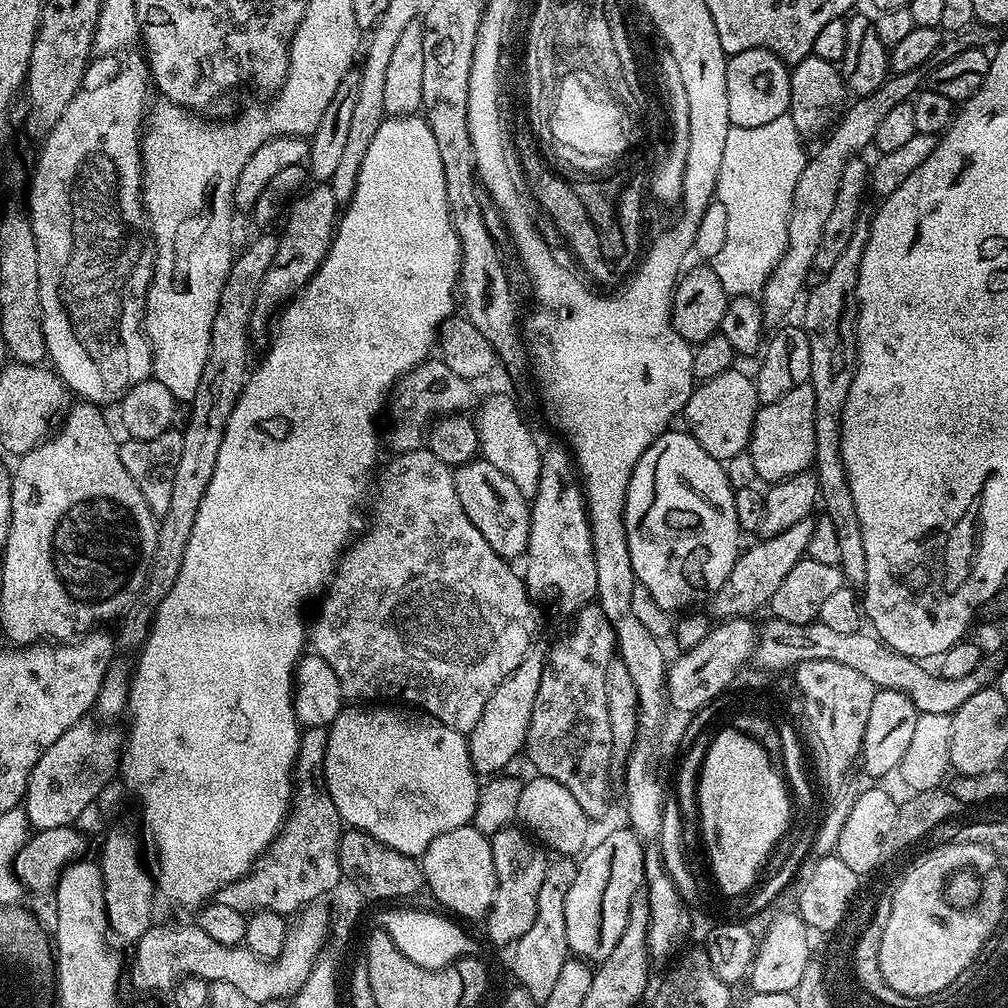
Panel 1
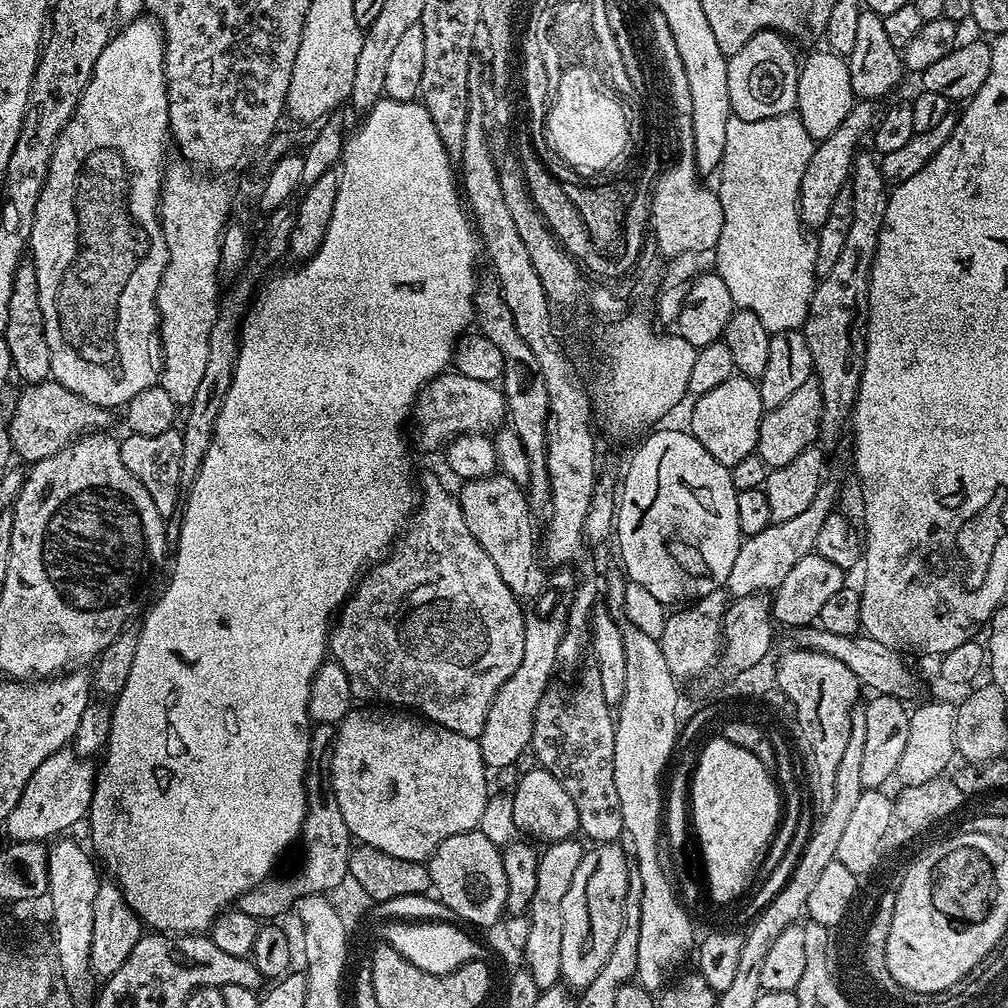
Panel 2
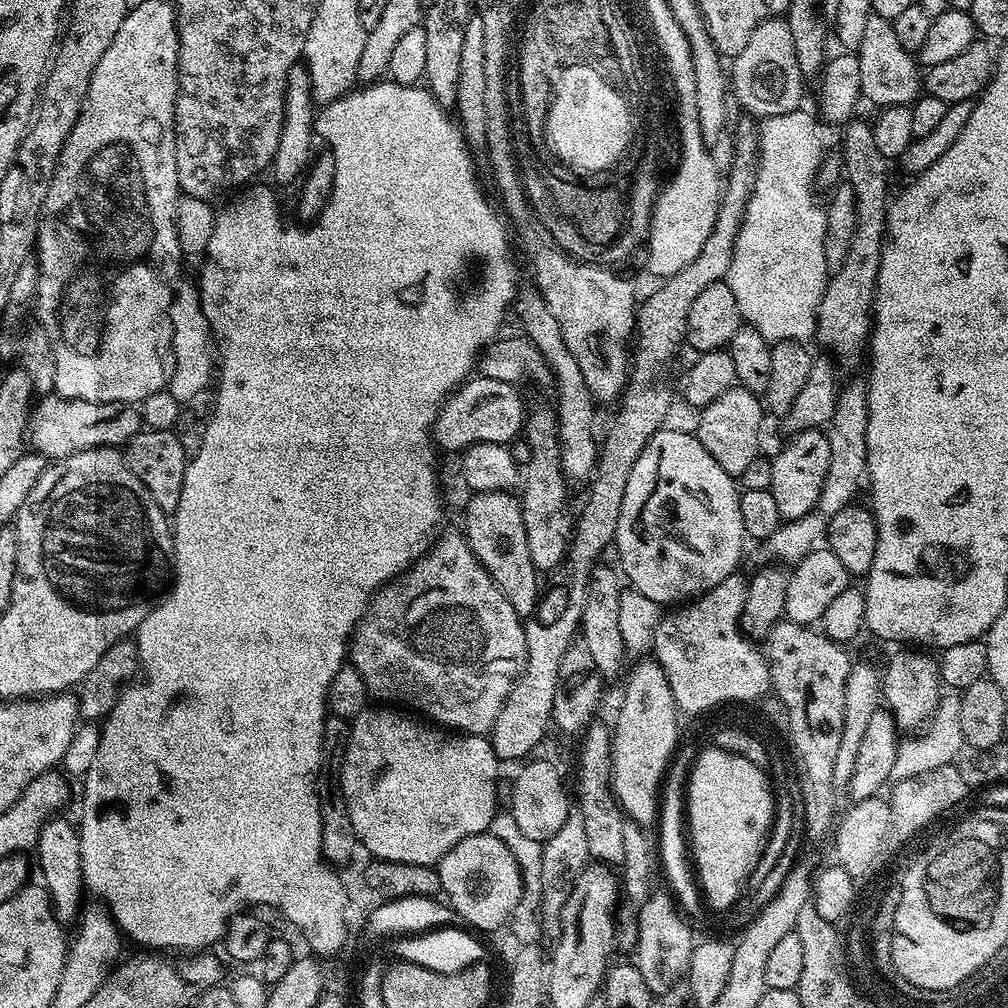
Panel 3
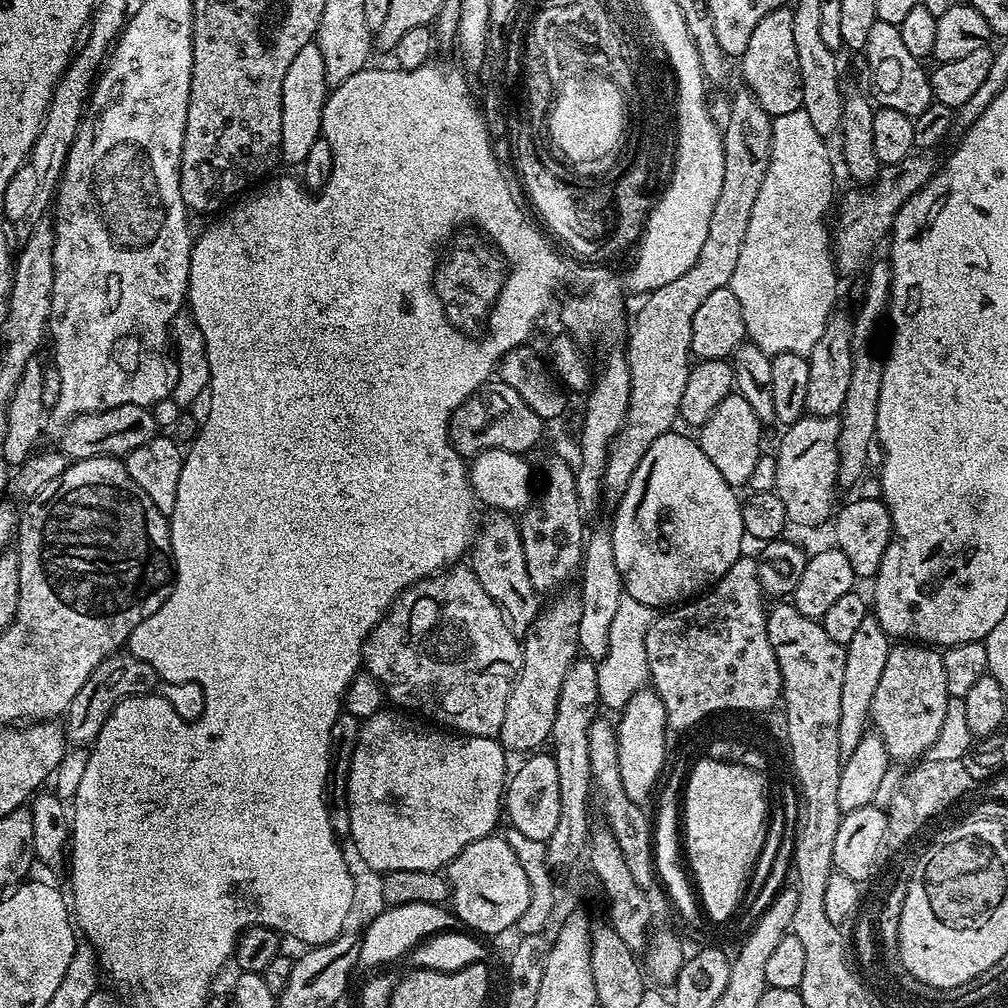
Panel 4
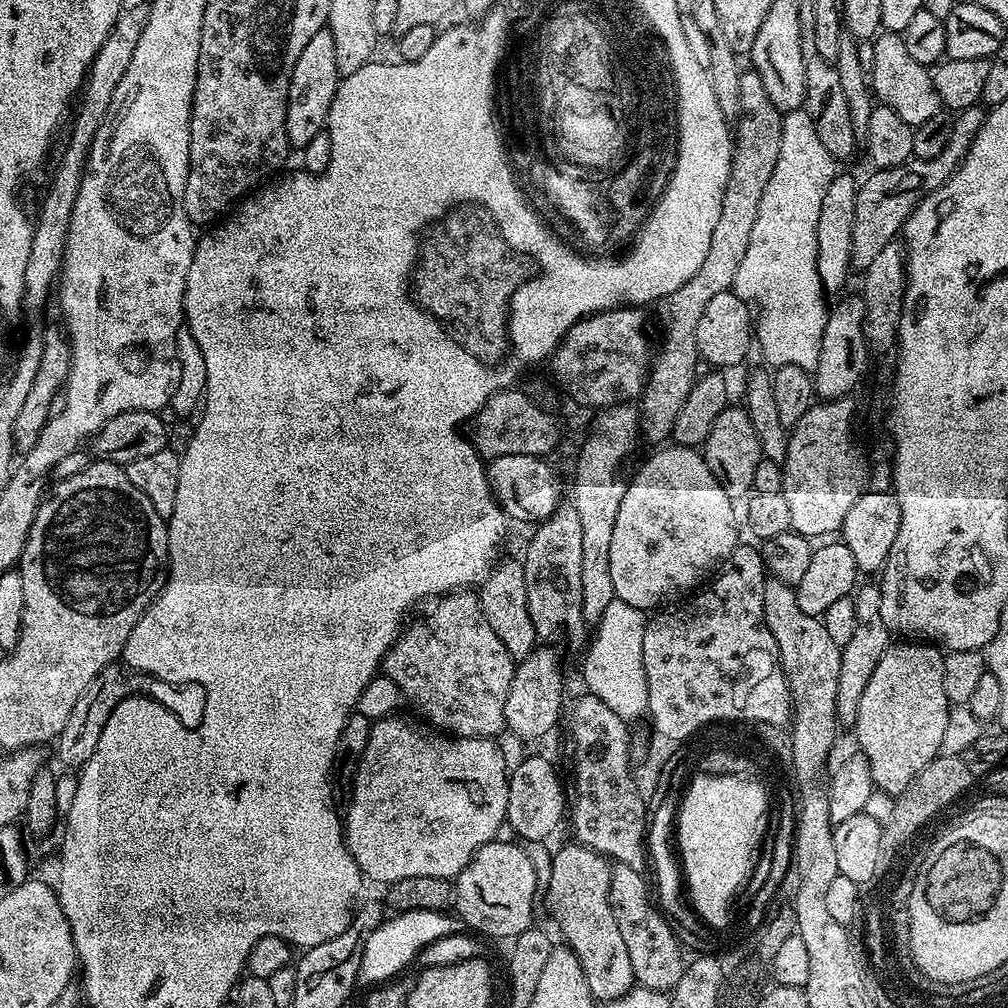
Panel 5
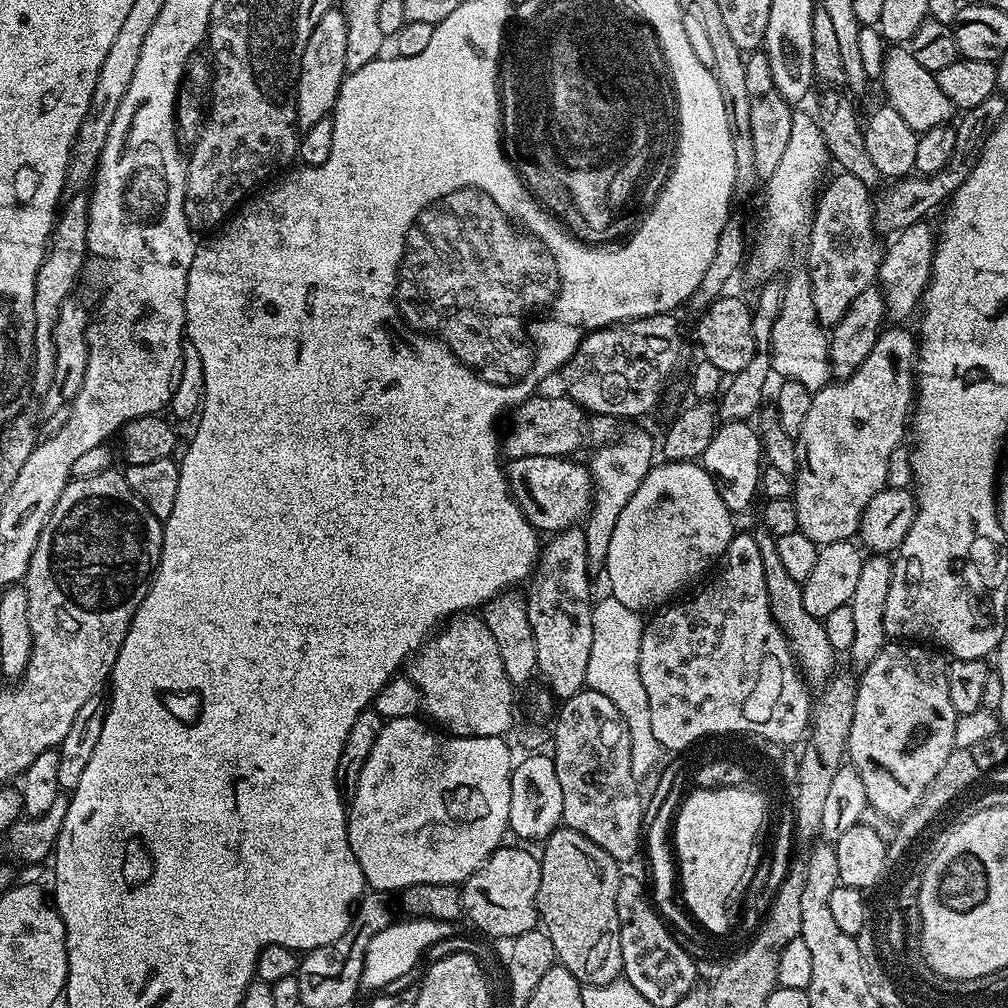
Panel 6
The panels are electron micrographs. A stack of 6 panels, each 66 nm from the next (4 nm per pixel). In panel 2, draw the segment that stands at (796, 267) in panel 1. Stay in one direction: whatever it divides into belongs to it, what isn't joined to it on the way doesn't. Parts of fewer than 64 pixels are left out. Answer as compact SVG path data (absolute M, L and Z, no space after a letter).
M856 100L841 125L825 140L813 147L810 162L806 162L806 174L802 174L800 187L800 222L805 229L818 230L826 218L830 218L830 210L834 210L834 198L849 183L852 174L852 159L861 147L860 139L871 133L878 119L877 105L871 100Z

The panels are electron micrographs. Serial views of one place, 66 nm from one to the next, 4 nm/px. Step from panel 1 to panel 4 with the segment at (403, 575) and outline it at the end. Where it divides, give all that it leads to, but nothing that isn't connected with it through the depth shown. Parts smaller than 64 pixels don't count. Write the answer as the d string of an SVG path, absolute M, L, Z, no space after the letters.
M453 566L445 571L437 572L435 576L428 576L424 580L418 581L417 584L411 584L405 588L399 596L393 600L387 610L384 619L376 623L376 628L369 634L368 640L364 644L364 662L363 667L384 687L385 697L392 700L397 709L412 710L408 708L420 707L429 721L443 726L448 730L455 730L457 733L466 736L491 736L499 737L502 730L502 718L506 718L506 702L510 698L512 683L516 680L516 675L520 672L520 667L524 661L524 650L521 641L508 628L508 623L504 621L504 616L500 612L500 607L482 590L482 582L472 573L471 567Z

